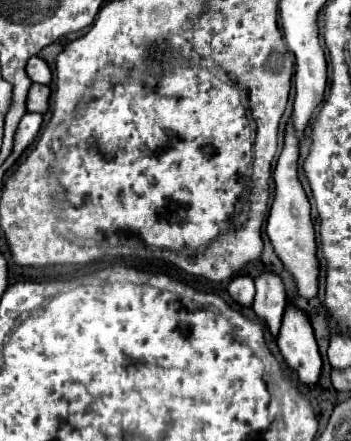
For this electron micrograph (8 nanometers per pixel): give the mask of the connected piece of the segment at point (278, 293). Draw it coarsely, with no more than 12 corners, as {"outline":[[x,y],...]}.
{"outline":[[275,273],[255,279],[253,311],[275,341],[287,305]]}

